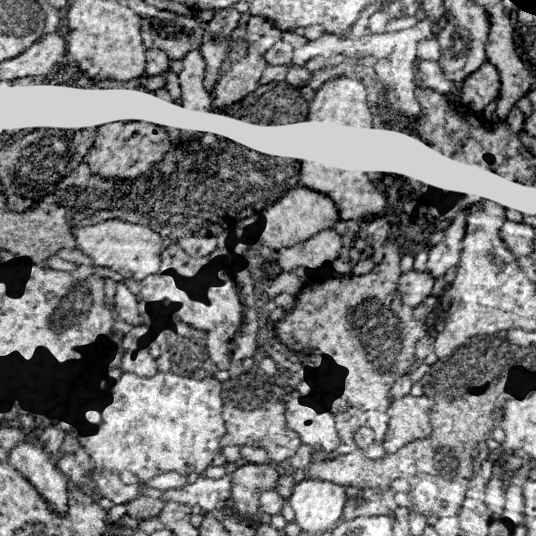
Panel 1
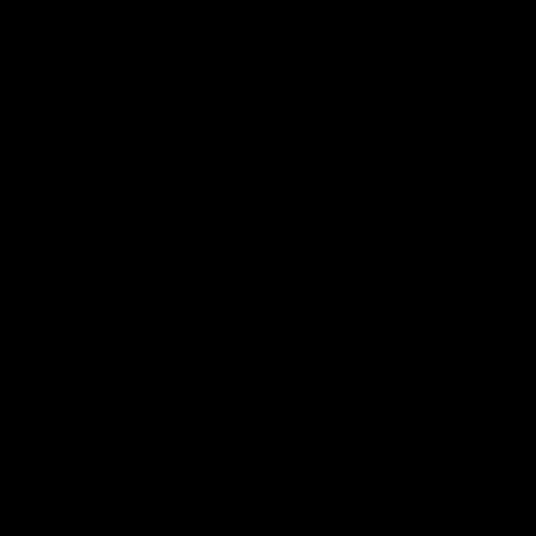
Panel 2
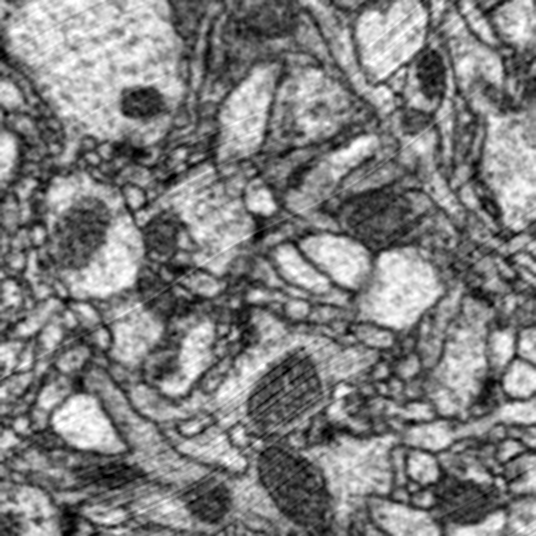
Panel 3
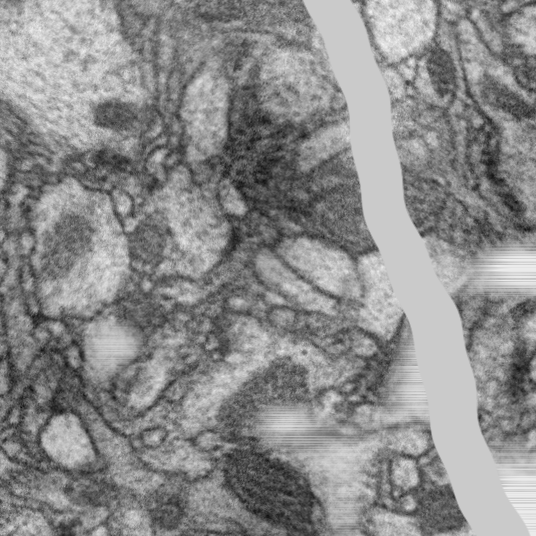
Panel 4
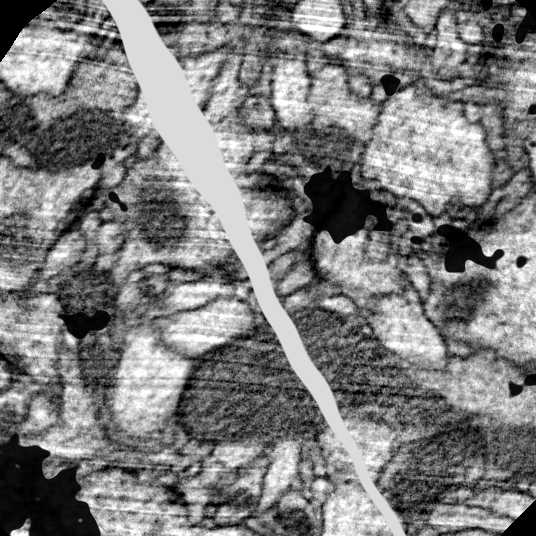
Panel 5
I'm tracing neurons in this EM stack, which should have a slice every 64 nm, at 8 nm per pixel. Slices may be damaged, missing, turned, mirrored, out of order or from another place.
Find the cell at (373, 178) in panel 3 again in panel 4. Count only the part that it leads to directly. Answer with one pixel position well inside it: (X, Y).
(413, 154)

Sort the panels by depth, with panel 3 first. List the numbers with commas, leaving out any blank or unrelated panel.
3, 4, 1, 5

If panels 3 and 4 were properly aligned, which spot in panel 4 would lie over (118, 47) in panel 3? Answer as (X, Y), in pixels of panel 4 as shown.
(76, 67)

